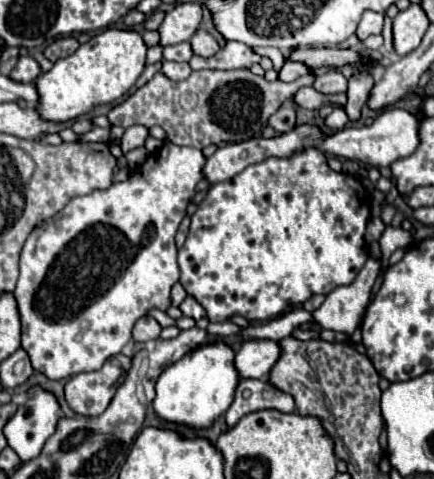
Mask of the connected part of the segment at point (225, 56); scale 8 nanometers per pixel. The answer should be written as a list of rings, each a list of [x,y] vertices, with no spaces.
[[[228,42],[226,48],[220,48],[214,56],[202,58],[192,56],[190,68],[192,70],[232,70],[232,68],[250,68],[254,62],[260,62],[260,56],[252,52],[250,46],[242,42]]]

